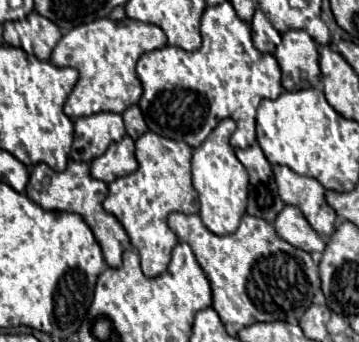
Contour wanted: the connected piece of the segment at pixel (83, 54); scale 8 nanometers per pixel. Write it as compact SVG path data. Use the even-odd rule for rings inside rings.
M105 17L73 27L59 39L51 55L53 65L75 67L79 71L79 81L65 103L65 115L71 119L79 119L99 111L123 113L127 107L135 105L143 93L141 81L135 73L137 59L143 53L161 49L165 45L167 37L157 25L135 19L113 21Z

